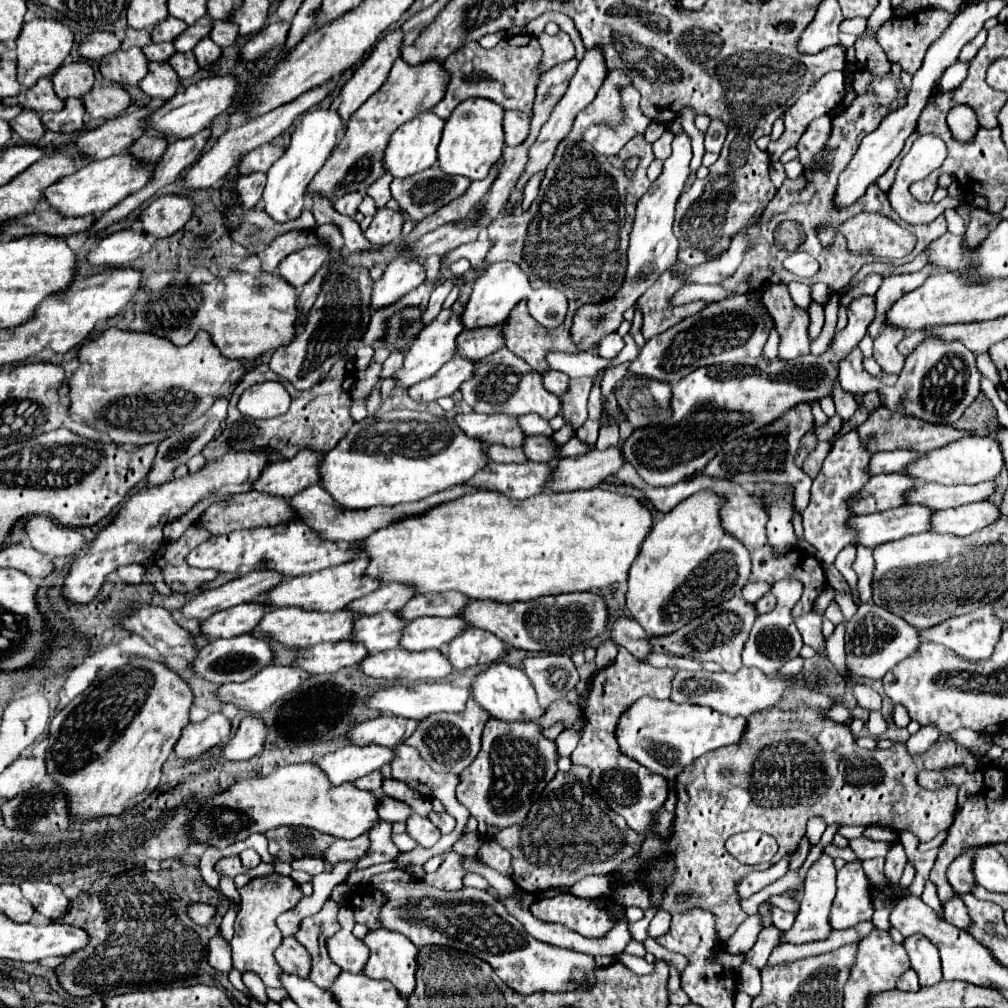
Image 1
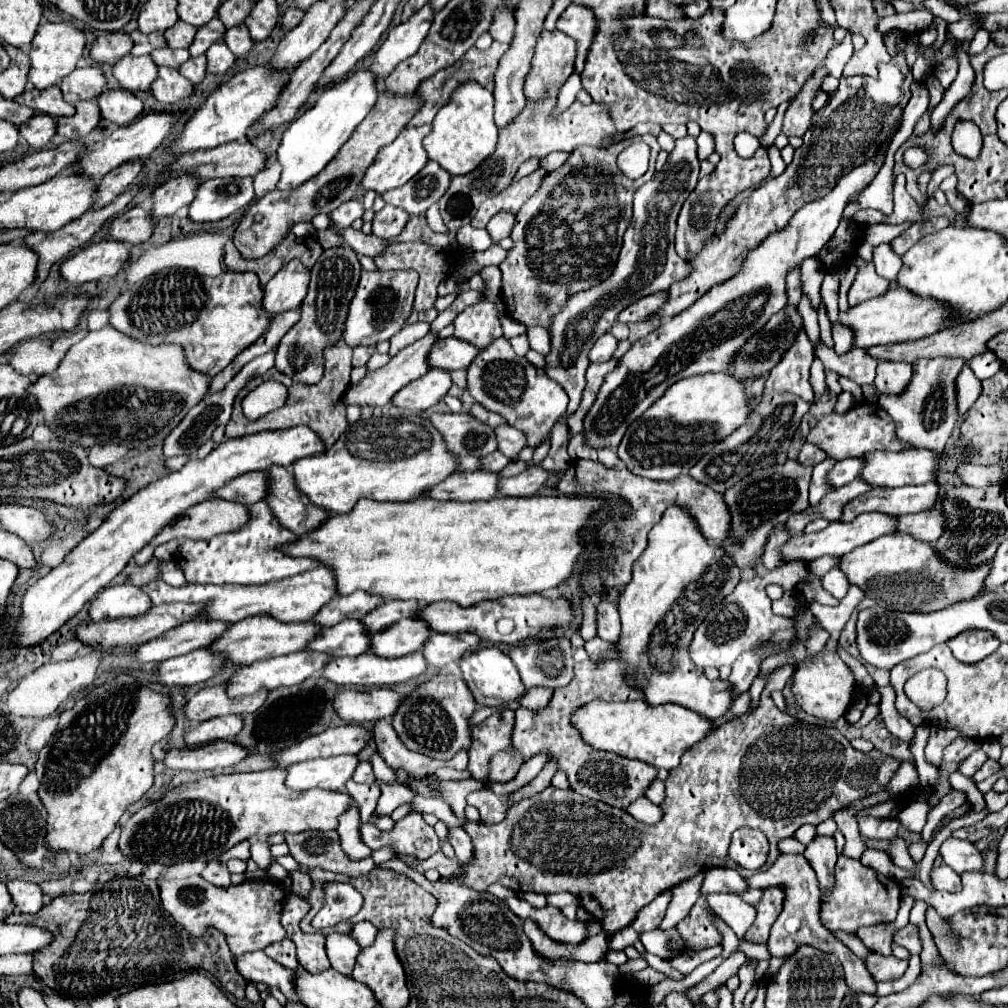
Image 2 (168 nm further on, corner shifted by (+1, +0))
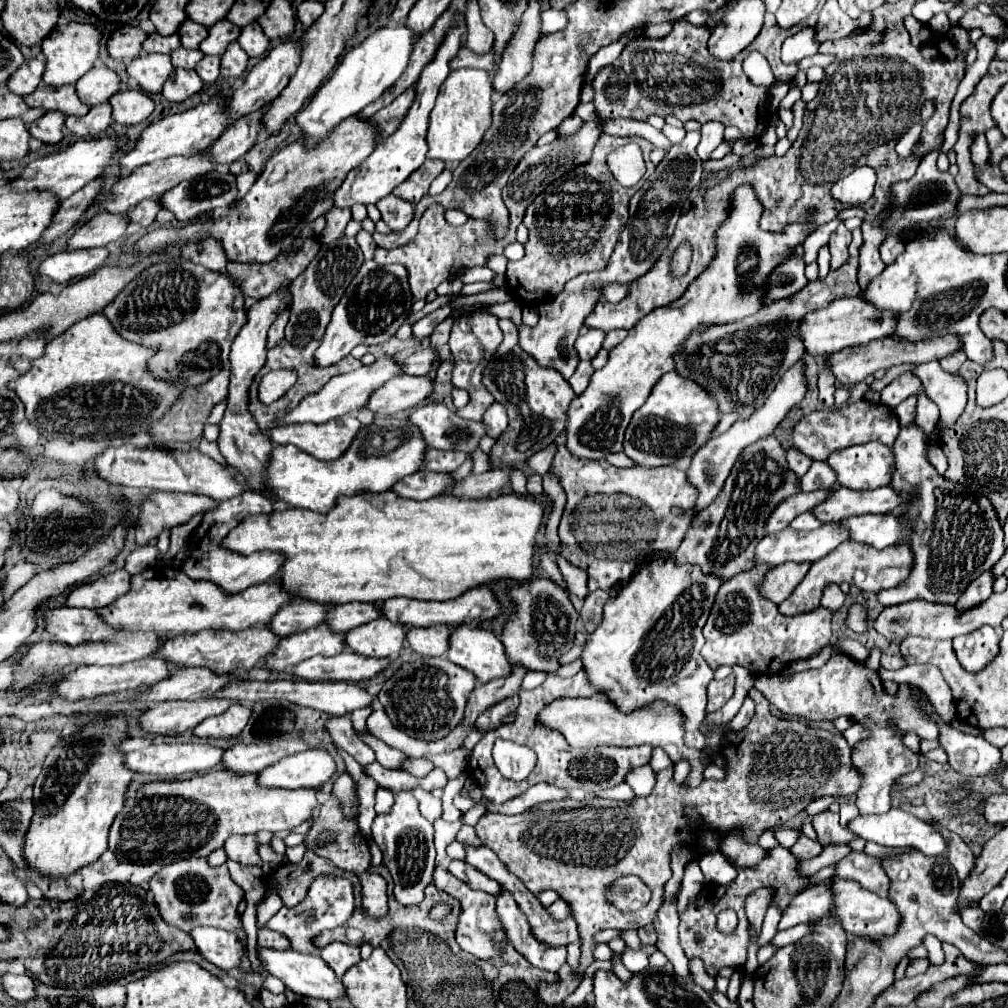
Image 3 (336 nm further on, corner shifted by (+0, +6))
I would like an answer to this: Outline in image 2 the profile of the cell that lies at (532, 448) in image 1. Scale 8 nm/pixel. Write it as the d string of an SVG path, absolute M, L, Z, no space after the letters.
M498 426L496 428L496 438L498 438L498 448L508 460L516 460L518 454L528 446L524 440L524 432L512 428L512 426Z

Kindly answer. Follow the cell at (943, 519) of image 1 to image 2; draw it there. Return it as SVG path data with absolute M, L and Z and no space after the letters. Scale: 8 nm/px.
M940 506L898 518L898 532L910 534L918 540L926 540L932 544L940 538L940 532L944 532L946 526L948 526L948 520L944 520L944 512Z

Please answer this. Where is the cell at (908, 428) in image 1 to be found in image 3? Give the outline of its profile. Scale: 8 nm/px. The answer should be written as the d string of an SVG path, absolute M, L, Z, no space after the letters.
M853 402L845 404L837 410L817 410L807 416L803 416L795 426L793 426L793 446L801 450L803 454L815 458L815 460L825 460L831 452L843 450L853 444L865 444L865 442L883 442L887 446L893 446L895 438L899 434L899 422L893 410L889 410L885 404L875 404L875 402Z

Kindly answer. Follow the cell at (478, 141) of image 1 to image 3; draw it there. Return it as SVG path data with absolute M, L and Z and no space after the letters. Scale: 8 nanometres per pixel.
M461 68L451 70L447 80L441 84L437 104L431 112L427 144L429 152L427 158L437 158L443 162L463 160L467 158L481 142L483 132L487 132L491 124L491 76L479 68Z

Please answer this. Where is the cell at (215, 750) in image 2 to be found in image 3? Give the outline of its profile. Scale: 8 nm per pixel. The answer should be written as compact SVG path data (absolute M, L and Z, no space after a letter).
M157 744L125 754L125 768L137 774L175 778L175 774L203 772L221 762L223 750L209 744Z

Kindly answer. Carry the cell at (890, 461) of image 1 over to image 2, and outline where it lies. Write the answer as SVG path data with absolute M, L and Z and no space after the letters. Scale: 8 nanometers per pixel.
M840 460L828 474L828 482L836 488L846 486L852 480L860 478L860 468L864 468L864 460Z

